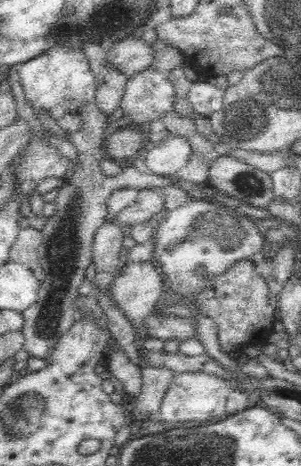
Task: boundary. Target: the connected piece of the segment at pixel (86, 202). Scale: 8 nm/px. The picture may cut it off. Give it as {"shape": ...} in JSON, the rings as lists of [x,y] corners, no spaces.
{"shape":[[[95,102],[84,106],[79,112],[82,130],[69,134],[68,141],[76,147],[78,162],[73,177],[60,187],[55,198],[56,213],[47,218],[41,229],[41,240],[37,248],[39,262],[45,277],[40,283],[36,303],[23,310],[24,324],[21,328],[25,344],[23,348],[30,357],[46,358],[55,344],[76,319],[74,304],[78,296],[78,286],[86,278],[86,268],[92,262],[92,241],[100,225],[108,215],[106,201],[113,190],[119,188],[166,188],[172,186],[168,177],[158,176],[150,172],[143,173],[131,166],[122,177],[103,174],[100,159],[103,156],[104,131],[108,115],[97,108]]]}

